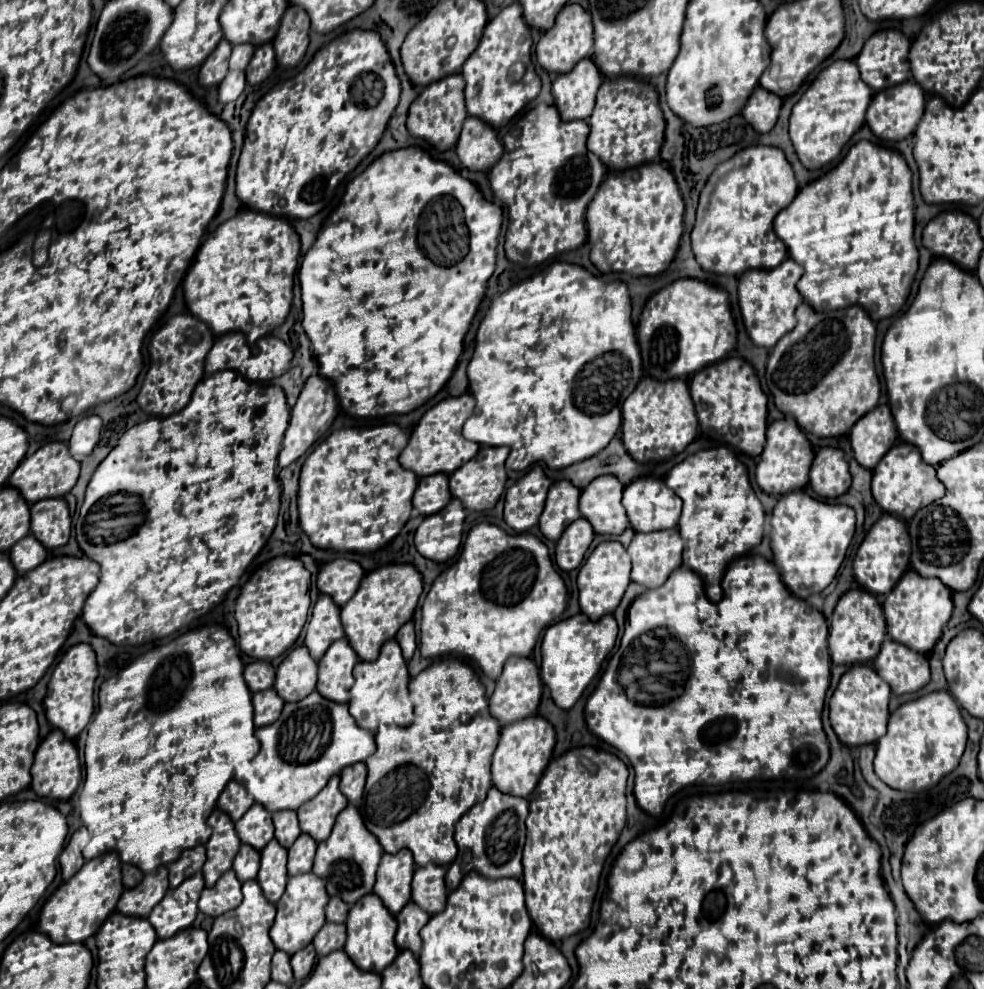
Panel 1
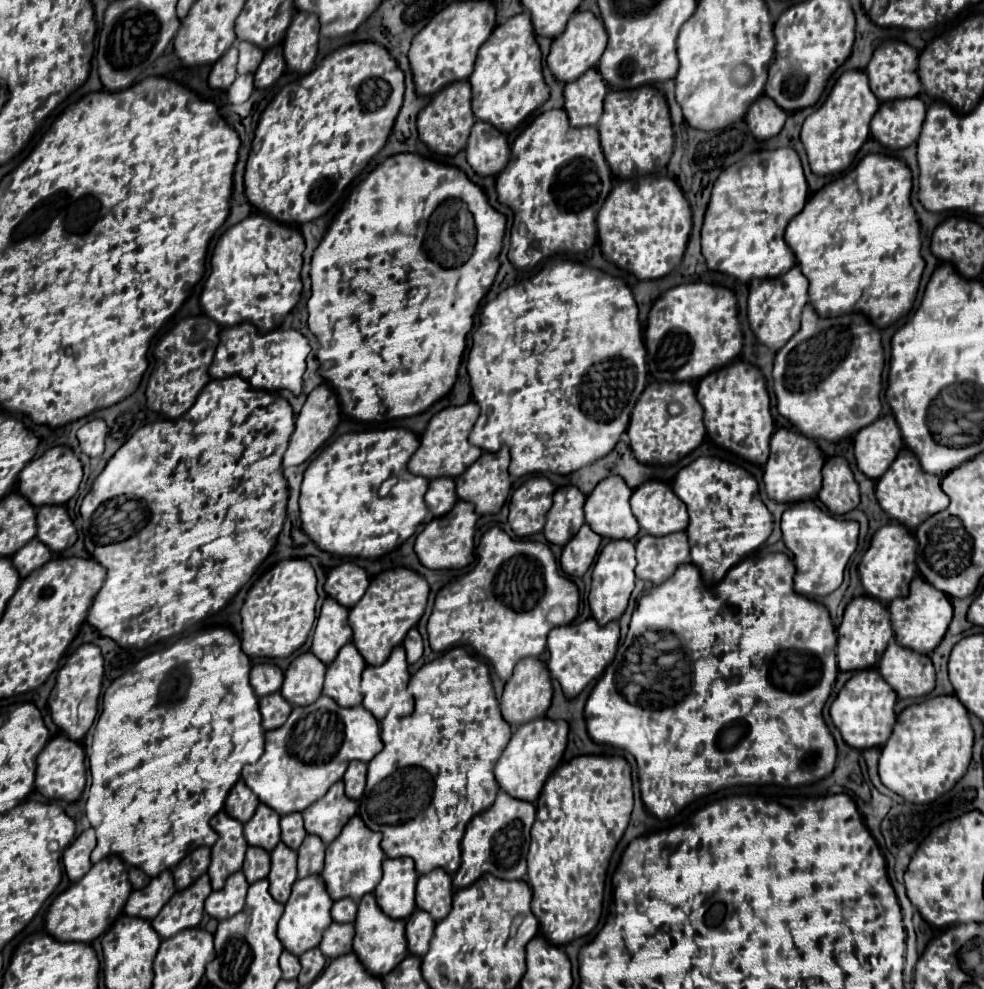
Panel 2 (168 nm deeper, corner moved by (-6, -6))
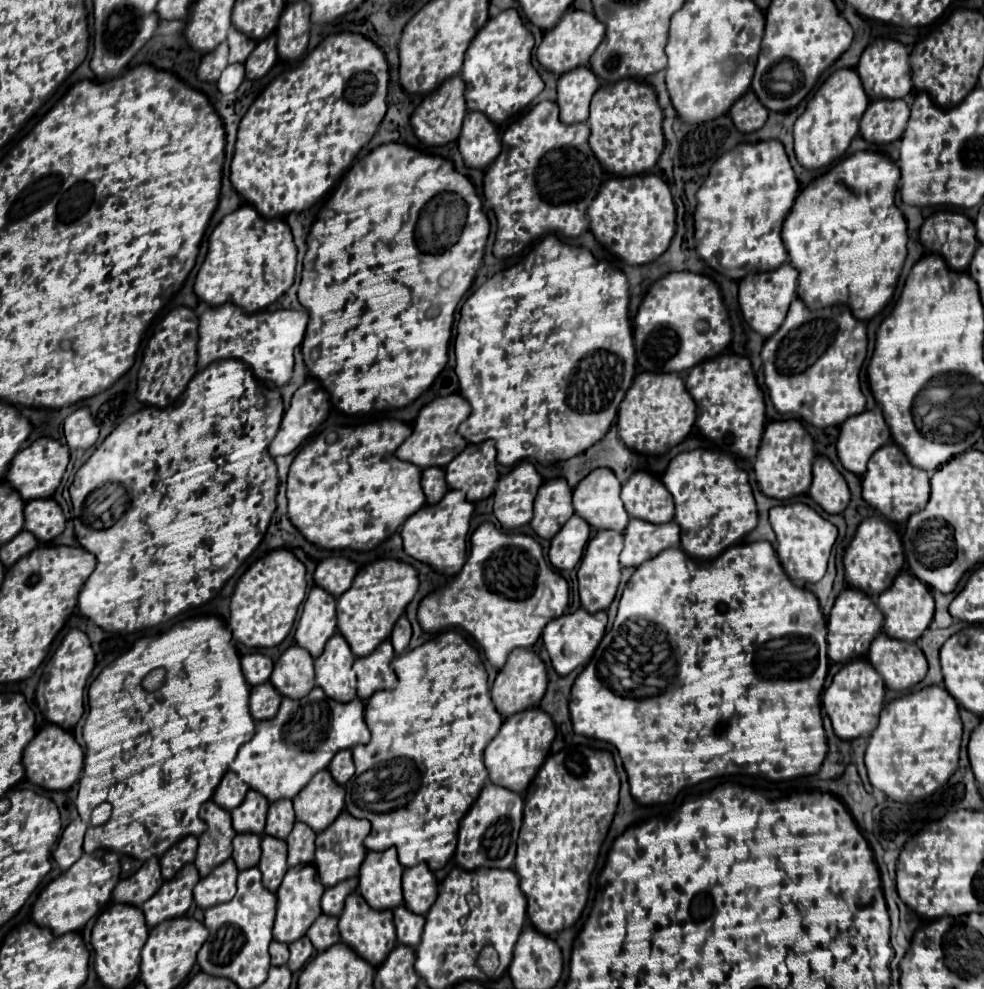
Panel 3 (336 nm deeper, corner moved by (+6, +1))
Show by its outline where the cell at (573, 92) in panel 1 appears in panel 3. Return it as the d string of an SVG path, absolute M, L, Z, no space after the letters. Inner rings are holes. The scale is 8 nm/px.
M576 67L558 79L558 107L560 121L566 125L582 123L588 119L590 99L600 87L598 77L590 67Z

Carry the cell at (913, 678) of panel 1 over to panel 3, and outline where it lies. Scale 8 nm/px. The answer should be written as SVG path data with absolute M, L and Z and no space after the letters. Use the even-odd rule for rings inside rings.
M878 633L870 645L868 659L872 667L884 677L887 688L909 690L924 679L928 671L926 657L916 643L896 641L886 633Z

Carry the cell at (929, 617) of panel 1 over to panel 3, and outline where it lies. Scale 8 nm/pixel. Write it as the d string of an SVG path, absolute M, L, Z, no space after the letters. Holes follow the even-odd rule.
M902 571L900 577L892 583L890 589L886 589L878 597L878 607L884 613L884 627L882 631L886 633L886 615L888 615L888 635L902 639L902 641L916 641L930 625L932 615L934 615L934 597L928 585L924 585L918 577L914 577L908 571Z

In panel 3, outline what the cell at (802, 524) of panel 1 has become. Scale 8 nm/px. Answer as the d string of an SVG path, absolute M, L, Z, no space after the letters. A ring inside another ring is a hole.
M788 503L788 505L772 507L770 523L772 523L772 529L778 539L776 551L778 551L778 557L780 557L780 563L784 567L786 575L792 581L796 581L796 579L802 579L808 583L820 581L826 573L826 563L828 563L832 545L838 537L838 529L804 503Z

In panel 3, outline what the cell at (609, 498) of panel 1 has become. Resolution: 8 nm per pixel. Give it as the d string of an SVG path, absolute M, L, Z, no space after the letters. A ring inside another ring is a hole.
M594 469L574 489L574 511L594 529L624 531L630 517L620 501L622 483L610 469Z

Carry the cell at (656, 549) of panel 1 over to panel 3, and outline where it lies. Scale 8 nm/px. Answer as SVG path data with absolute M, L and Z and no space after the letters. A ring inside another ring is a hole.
M630 519L624 537L626 543L620 553L624 567L638 567L668 547L680 547L680 527L674 521L654 525L642 519Z

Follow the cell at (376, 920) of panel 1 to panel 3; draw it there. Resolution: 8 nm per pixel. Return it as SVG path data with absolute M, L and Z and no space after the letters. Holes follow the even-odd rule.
M352 893L346 897L346 905L340 915L338 929L340 929L342 942L346 943L348 947L352 947L362 959L366 959L374 967L378 967L388 957L388 953L396 947L396 931L394 931L392 911L372 909L364 901L364 897L360 897L360 893Z

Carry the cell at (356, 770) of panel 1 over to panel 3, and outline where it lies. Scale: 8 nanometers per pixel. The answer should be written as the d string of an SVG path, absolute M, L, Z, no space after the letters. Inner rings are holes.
M342 749L334 755L334 759L328 765L334 781L338 781L340 785L344 785L352 775L354 775L354 761L352 761L352 751L350 749Z

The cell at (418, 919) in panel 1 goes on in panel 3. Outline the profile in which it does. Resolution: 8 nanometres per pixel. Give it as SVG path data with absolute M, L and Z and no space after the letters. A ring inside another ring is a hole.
M404 905L394 909L394 925L396 925L396 935L402 945L416 947L420 943L420 935L424 929L424 915L416 915L408 911Z

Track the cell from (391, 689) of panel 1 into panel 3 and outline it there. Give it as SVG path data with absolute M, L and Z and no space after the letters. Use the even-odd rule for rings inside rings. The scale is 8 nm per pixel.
M386 639L368 657L358 657L354 661L360 699L368 699L372 693L382 689L392 689L396 681L396 675L390 667L392 659L394 659L394 649L392 643Z

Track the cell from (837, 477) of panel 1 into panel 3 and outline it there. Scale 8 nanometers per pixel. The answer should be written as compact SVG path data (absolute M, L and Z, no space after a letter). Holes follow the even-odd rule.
M816 457L814 479L810 487L810 497L830 515L842 513L850 503L850 491L844 477L826 457Z

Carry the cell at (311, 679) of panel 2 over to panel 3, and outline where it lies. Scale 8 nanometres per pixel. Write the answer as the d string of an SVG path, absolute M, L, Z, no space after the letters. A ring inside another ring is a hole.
M292 645L276 661L270 683L284 697L306 697L314 689L314 659L306 649Z

